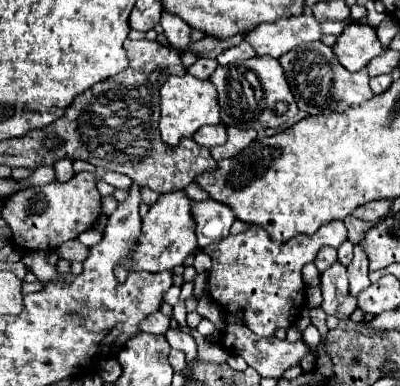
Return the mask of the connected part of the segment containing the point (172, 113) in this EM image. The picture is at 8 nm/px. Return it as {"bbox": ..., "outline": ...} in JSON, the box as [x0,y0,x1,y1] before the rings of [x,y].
{"bbox":[160,73,220,145],"outline":[[[190,73],[170,75],[160,89],[160,133],[162,141],[168,145],[178,145],[180,137],[192,137],[202,125],[218,125],[220,123],[220,107],[216,99],[216,87],[206,79],[194,79]]]}

